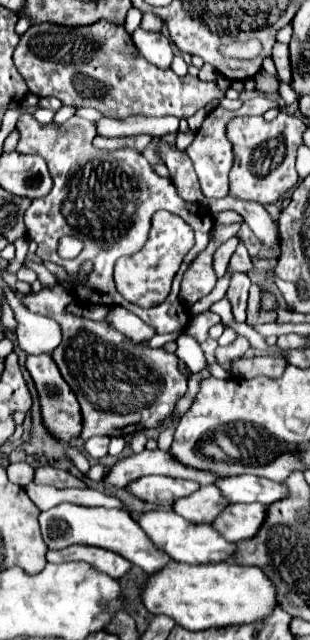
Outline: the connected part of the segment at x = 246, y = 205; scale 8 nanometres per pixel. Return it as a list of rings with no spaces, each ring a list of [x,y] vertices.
[[[226,196],[226,198],[214,199],[205,198],[203,206],[208,209],[210,214],[215,214],[225,210],[234,210],[238,212],[244,222],[252,228],[252,232],[266,244],[272,246],[278,238],[278,226],[270,218],[270,214],[258,204],[250,200],[240,200],[236,196]]]

